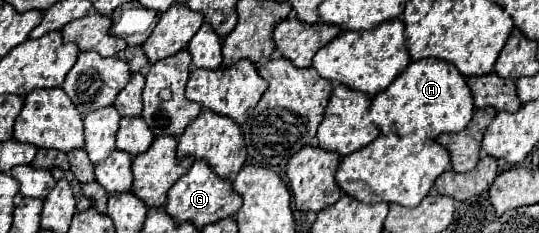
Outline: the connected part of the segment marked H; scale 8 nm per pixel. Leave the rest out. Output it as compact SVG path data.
M441 59L411 61L409 67L371 101L371 119L381 133L425 135L437 139L441 133L461 131L473 117L473 95L459 69Z

